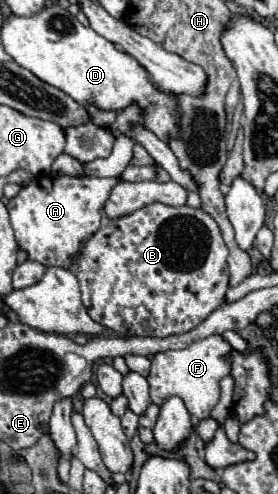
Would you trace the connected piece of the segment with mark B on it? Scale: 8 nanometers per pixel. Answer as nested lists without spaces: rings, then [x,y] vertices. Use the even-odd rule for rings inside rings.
[[[150,204],[144,206],[128,216],[122,218],[114,218],[114,220],[104,220],[102,228],[86,242],[86,246],[82,246],[80,254],[78,254],[78,270],[76,270],[76,278],[80,282],[80,290],[82,290],[82,304],[88,310],[90,318],[98,324],[102,324],[104,328],[120,334],[120,336],[154,336],[154,338],[164,338],[164,336],[172,336],[172,334],[184,334],[190,332],[194,326],[198,326],[200,322],[204,322],[218,306],[222,306],[226,290],[228,290],[228,266],[226,266],[226,256],[228,250],[224,246],[222,234],[218,224],[214,222],[212,216],[208,216],[204,210],[196,210],[190,206],[166,206],[166,204]]]

